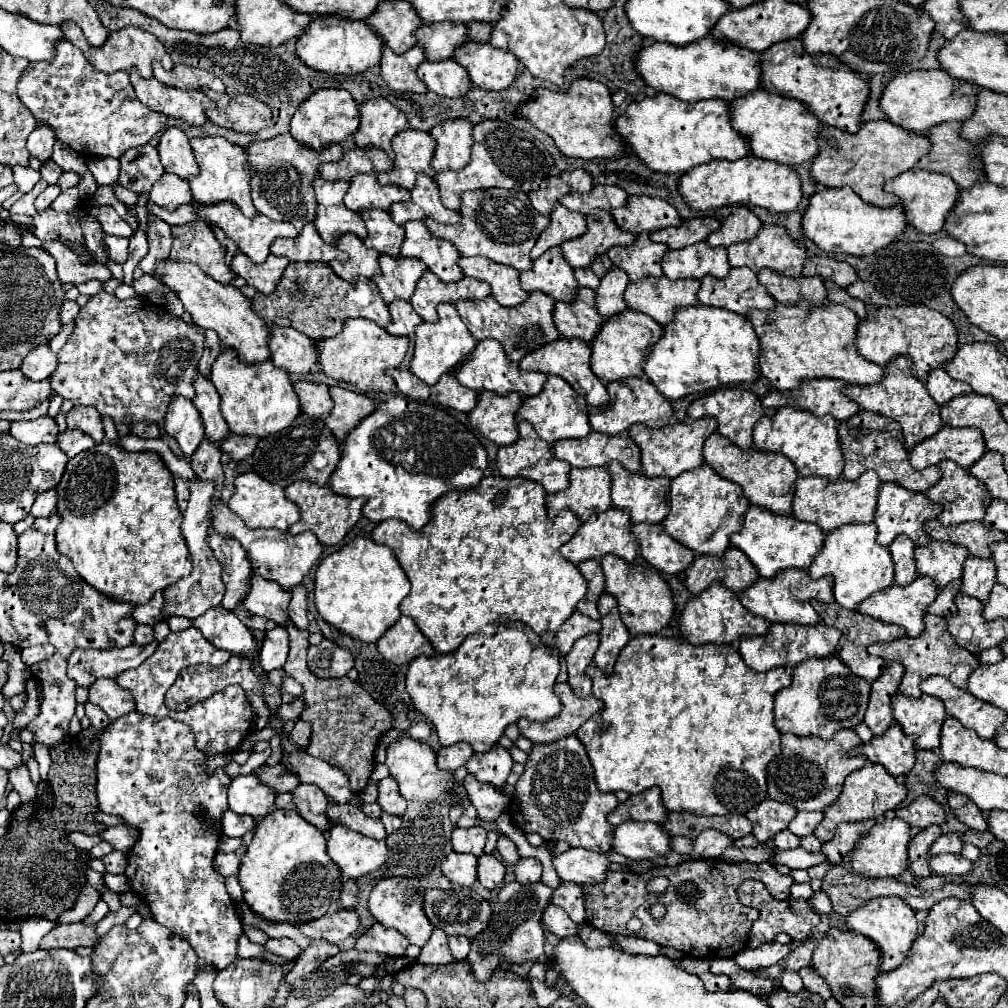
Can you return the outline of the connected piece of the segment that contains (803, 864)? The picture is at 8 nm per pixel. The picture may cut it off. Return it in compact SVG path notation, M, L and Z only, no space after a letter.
M773 848L771 860L769 860L769 864L773 864L773 866L785 864L785 866L789 866L791 870L793 870L793 868L803 868L803 870L807 870L809 866L819 864L819 862L825 862L825 858L823 858L821 852L811 854L811 852L803 850L803 848L795 848L795 850L779 850L779 848Z

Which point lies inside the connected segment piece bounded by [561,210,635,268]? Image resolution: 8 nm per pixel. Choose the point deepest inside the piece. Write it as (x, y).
(602, 233)

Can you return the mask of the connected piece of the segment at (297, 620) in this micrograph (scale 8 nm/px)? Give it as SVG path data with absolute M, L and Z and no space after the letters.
M295 586L291 594L293 594L293 598L291 598L291 604L289 604L289 620L291 620L293 626L297 626L299 630L307 630L309 620L307 620L305 588L303 588L303 586Z

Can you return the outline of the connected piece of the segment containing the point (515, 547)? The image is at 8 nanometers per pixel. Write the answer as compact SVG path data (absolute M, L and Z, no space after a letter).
M485 476L477 488L473 490L465 490L465 492L451 492L447 496L443 496L441 500L435 502L433 506L433 518L427 526L423 526L421 530L411 530L405 522L401 520L385 520L381 524L377 524L377 528L373 530L371 538L379 544L387 544L393 548L401 568L405 570L409 582L411 582L411 592L407 594L407 598L401 602L401 612L405 616L411 616L415 620L415 624L419 626L419 630L427 636L427 640L433 644L433 648L441 654L449 654L453 650L457 650L461 646L461 642L471 636L471 634L495 634L495 624L497 622L523 622L525 626L529 626L535 634L543 634L543 632L557 632L559 626L577 610L577 602L581 598L585 598L585 578L581 578L581 572L577 570L575 564L569 564L561 554L559 548L563 544L567 544L573 534L579 530L581 520L569 512L563 510L559 516L555 516L553 520L547 516L547 508L545 508L545 490L533 482L533 480L525 480L525 478L503 478L503 476Z

